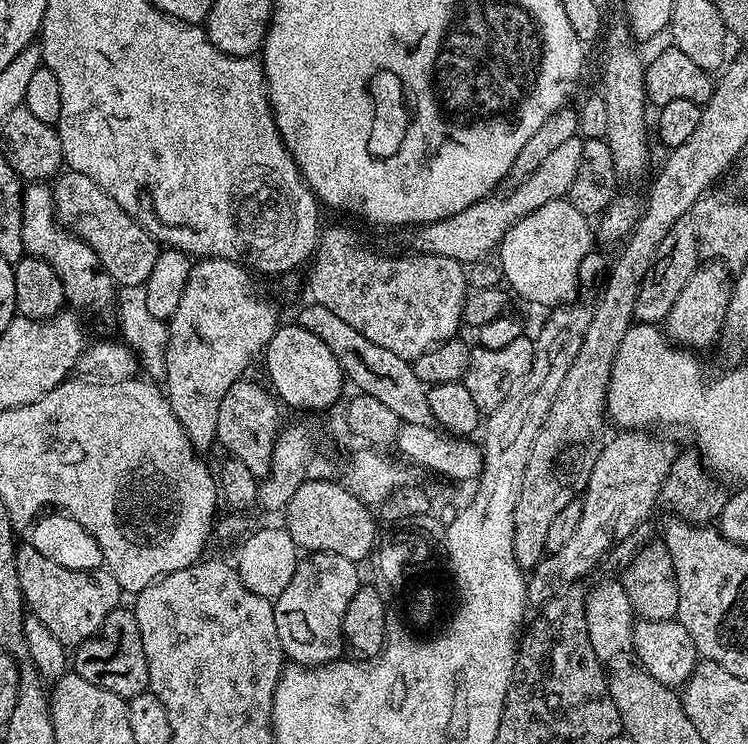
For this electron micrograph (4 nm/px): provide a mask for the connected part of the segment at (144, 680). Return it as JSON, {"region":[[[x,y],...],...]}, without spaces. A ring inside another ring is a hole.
{"region":[[[131,607],[114,609],[100,631],[78,645],[74,652],[74,671],[86,678],[86,682],[94,682],[94,686],[102,686],[125,698],[149,691],[146,650],[142,650],[142,630],[138,630],[138,618]]]}

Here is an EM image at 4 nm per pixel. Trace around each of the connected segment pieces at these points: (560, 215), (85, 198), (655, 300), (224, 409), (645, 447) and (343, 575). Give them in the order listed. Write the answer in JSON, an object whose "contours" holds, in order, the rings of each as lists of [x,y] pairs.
{"contours":[[[[568,198],[546,202],[546,206],[526,214],[509,230],[498,249],[507,287],[532,304],[563,306],[575,301],[584,259],[592,252],[594,228],[588,224],[589,217],[583,216]]],[[[68,170],[55,177],[52,197],[57,220],[79,240],[86,242],[94,254],[98,254],[102,266],[106,266],[117,285],[132,287],[148,281],[154,262],[161,254],[161,245],[139,222],[130,218],[130,214],[126,214],[110,194],[106,194],[106,190],[90,182],[86,174]]],[[[691,215],[678,218],[670,226],[670,230],[666,230],[666,236],[658,242],[650,270],[638,290],[638,296],[634,298],[633,321],[644,326],[656,326],[667,321],[670,306],[674,306],[678,294],[682,294],[682,286],[686,286],[686,282],[690,282],[690,278],[696,272],[701,260],[700,247],[696,241],[696,227]]],[[[241,378],[226,390],[222,406],[218,406],[218,430],[216,438],[219,447],[224,447],[235,459],[246,462],[246,466],[257,476],[263,478],[272,469],[272,455],[276,438],[282,431],[280,424],[281,405],[277,397],[267,387],[255,384],[249,378]]],[[[619,431],[612,441],[609,439],[603,445],[598,454],[598,462],[594,462],[594,470],[590,470],[590,482],[584,487],[580,505],[582,506],[582,518],[578,518],[578,526],[574,534],[562,546],[562,550],[545,555],[544,559],[531,569],[528,580],[528,604],[539,606],[547,602],[552,596],[557,595],[563,584],[572,584],[580,580],[592,567],[596,560],[613,551],[621,534],[632,534],[632,531],[647,518],[652,512],[652,507],[657,507],[660,499],[660,487],[668,476],[668,467],[673,462],[674,451],[671,448],[659,444],[652,434],[629,434],[627,431]]],[[[329,552],[307,553],[297,563],[294,570],[294,578],[282,594],[274,597],[272,609],[274,610],[274,626],[278,626],[278,638],[282,642],[282,650],[285,657],[293,664],[331,664],[332,661],[341,659],[345,655],[344,627],[342,618],[346,618],[346,606],[350,606],[350,598],[362,587],[357,561],[350,558],[342,558],[342,554],[330,554]]]]}

